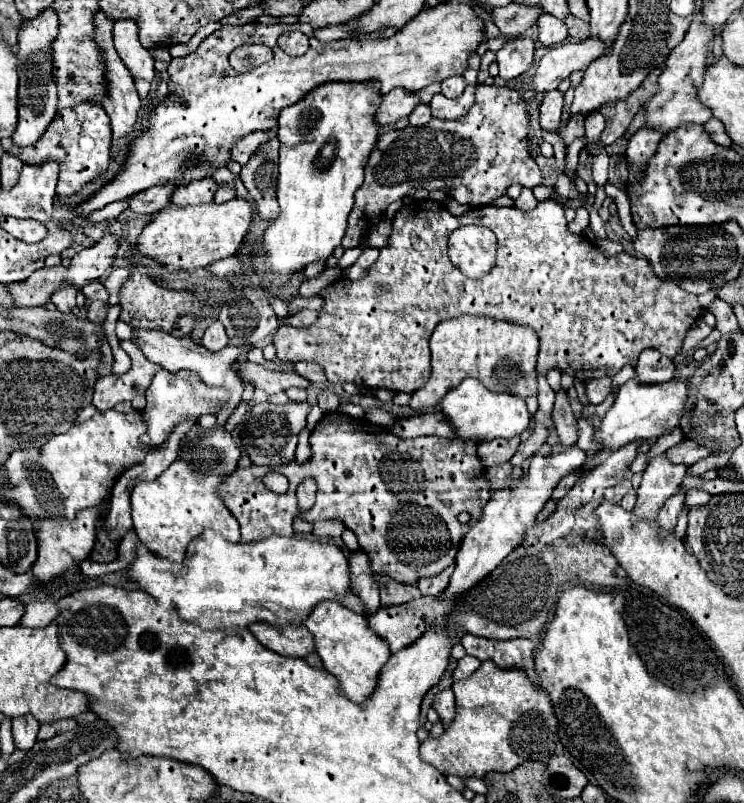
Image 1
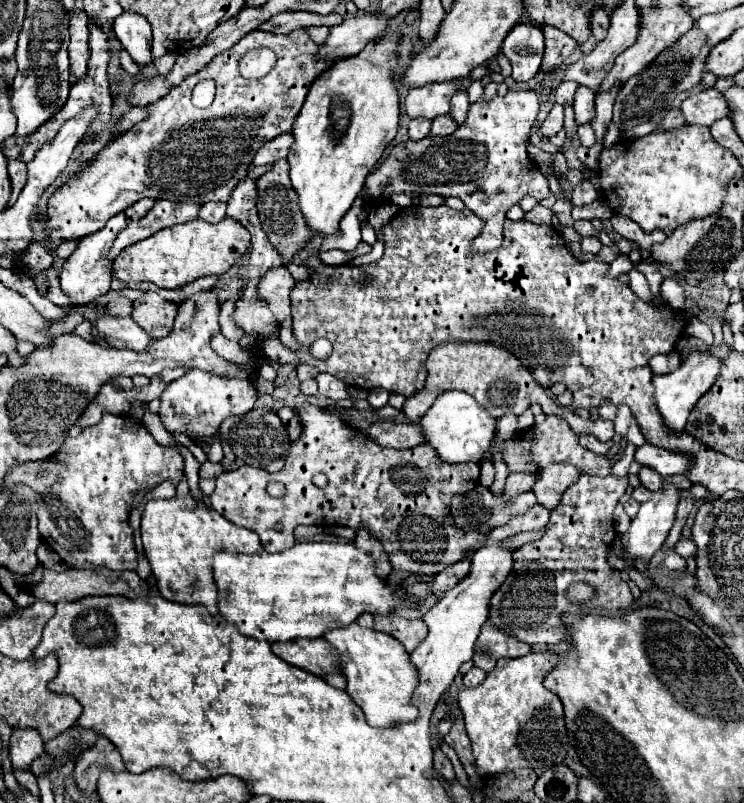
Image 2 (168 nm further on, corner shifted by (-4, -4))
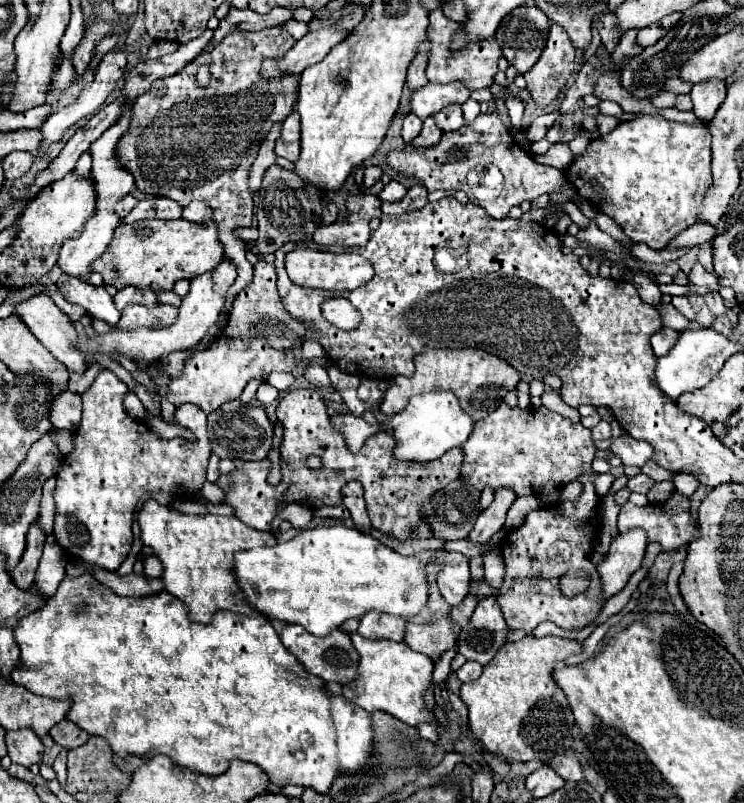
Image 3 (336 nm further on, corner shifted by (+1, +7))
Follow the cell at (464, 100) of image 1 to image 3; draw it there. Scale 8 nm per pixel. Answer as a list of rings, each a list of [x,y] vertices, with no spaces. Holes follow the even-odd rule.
[[[427,117],[427,119],[423,121],[423,129],[421,129],[419,137],[415,137],[413,145],[419,145],[419,147],[435,145],[435,143],[439,143],[439,139],[441,139],[441,133],[443,133],[443,131],[437,127],[435,119],[433,119],[433,117]]]

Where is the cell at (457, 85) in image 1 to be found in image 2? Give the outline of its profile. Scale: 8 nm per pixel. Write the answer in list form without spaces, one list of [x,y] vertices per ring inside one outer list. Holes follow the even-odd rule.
[[[458,92],[452,96],[452,102],[450,102],[450,116],[452,120],[456,120],[456,124],[464,124],[466,120],[466,114],[468,114],[468,94],[466,92]]]

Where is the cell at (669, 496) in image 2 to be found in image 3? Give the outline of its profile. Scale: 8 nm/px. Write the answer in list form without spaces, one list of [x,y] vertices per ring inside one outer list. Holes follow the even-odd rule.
[[[629,529],[627,533],[619,533],[613,543],[609,553],[605,555],[603,563],[597,567],[597,573],[603,579],[603,591],[607,593],[607,597],[617,595],[629,581],[629,577],[641,567],[641,561],[645,557],[645,549],[647,549],[647,533],[643,529]]]

